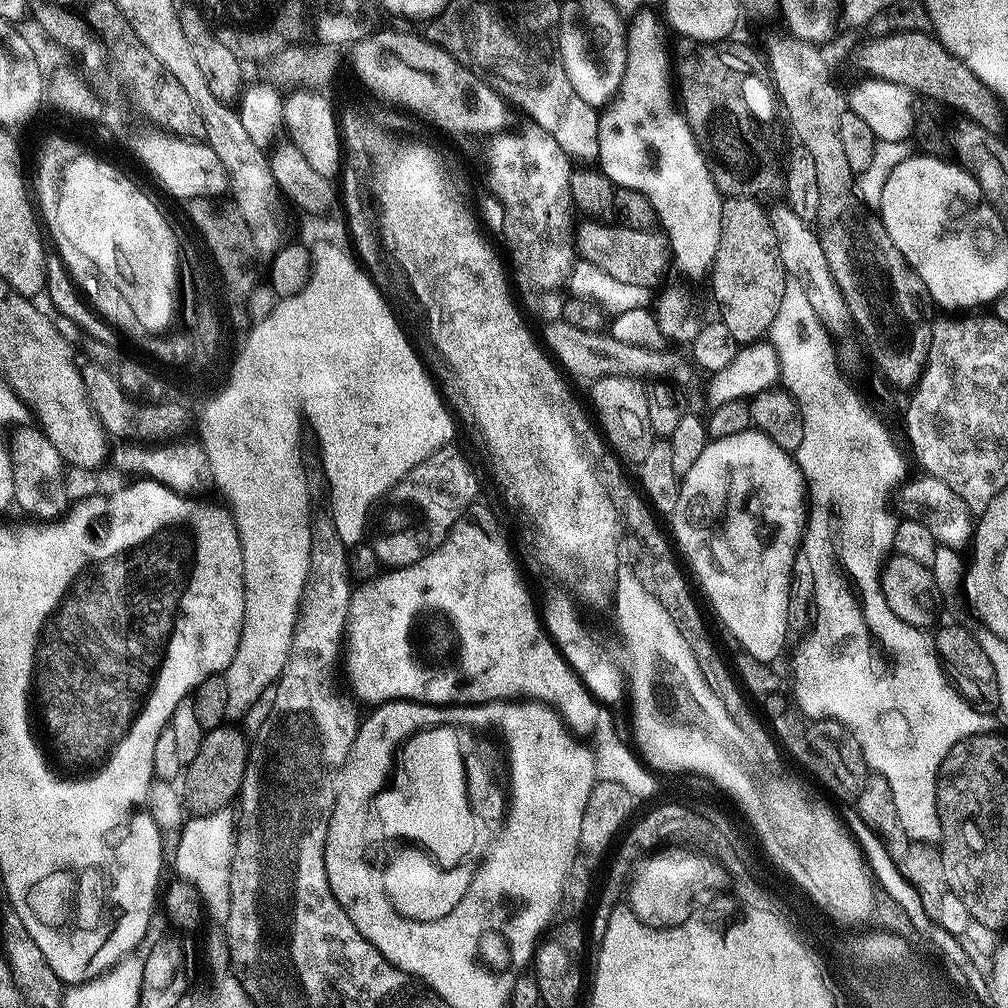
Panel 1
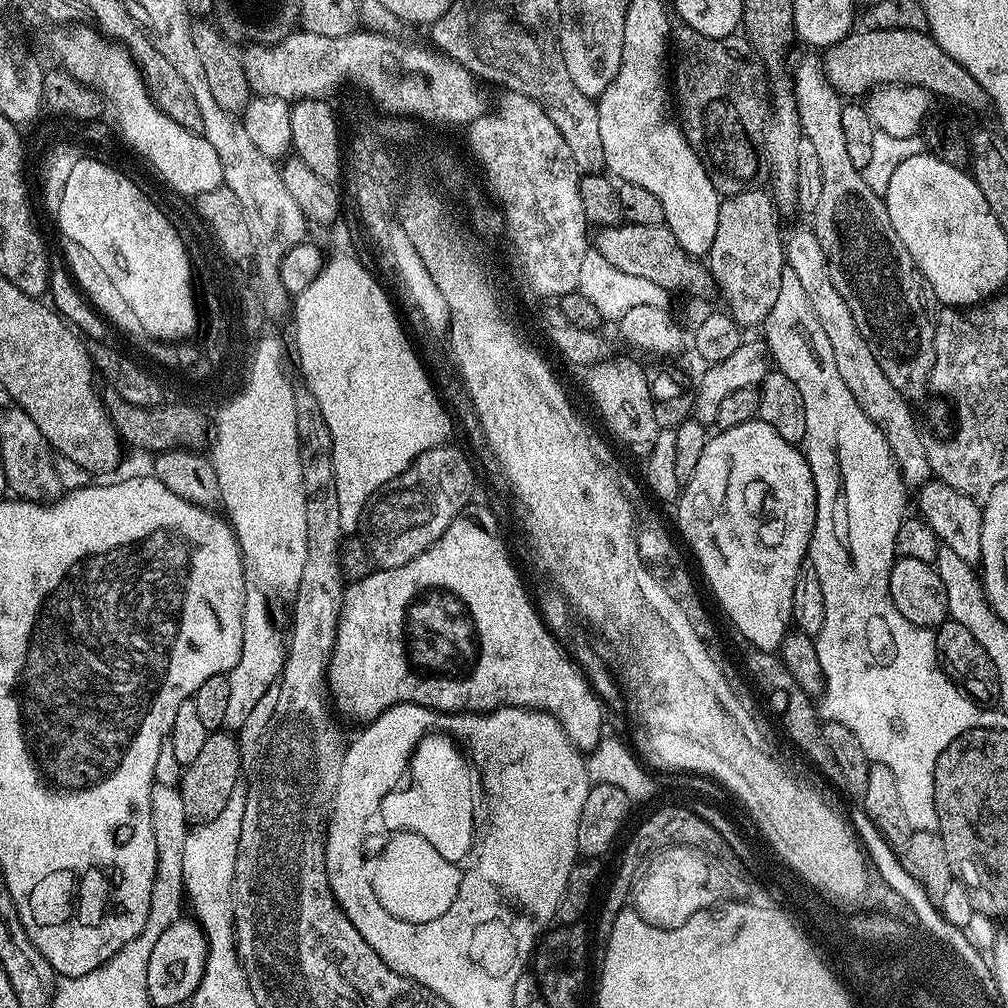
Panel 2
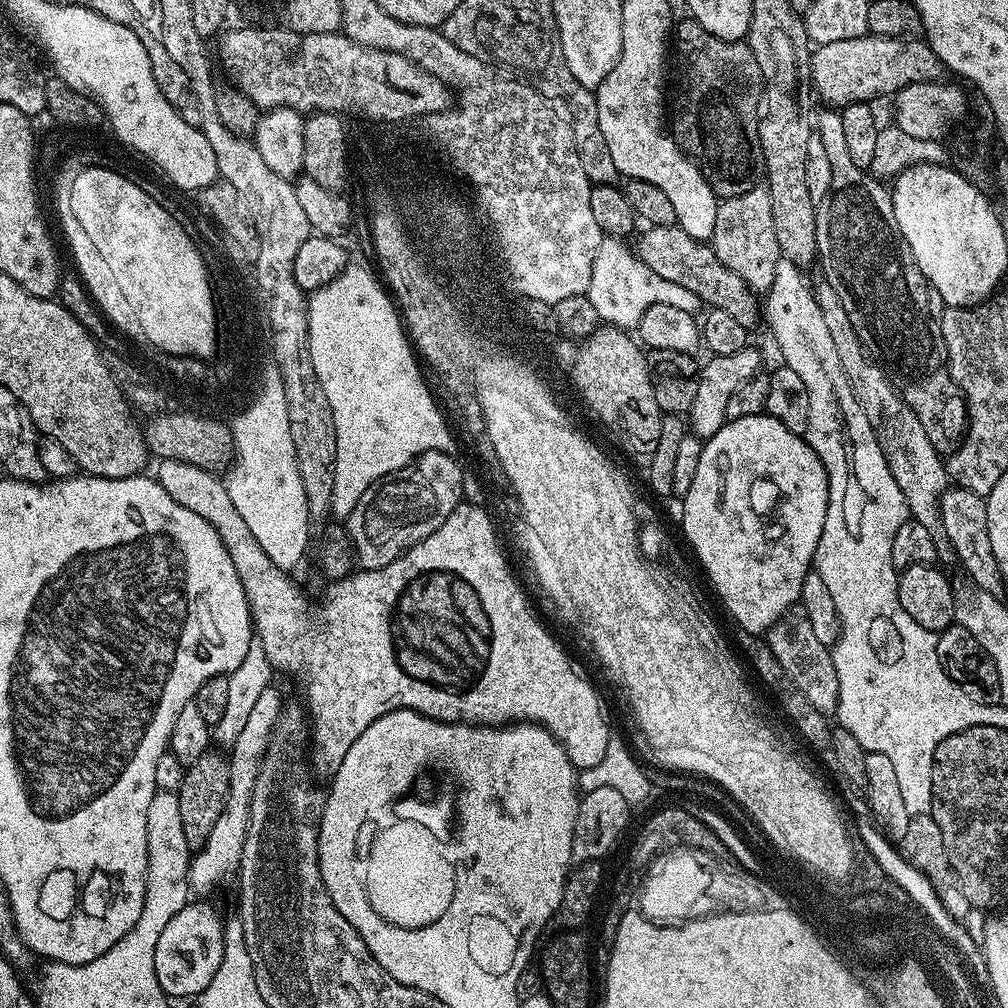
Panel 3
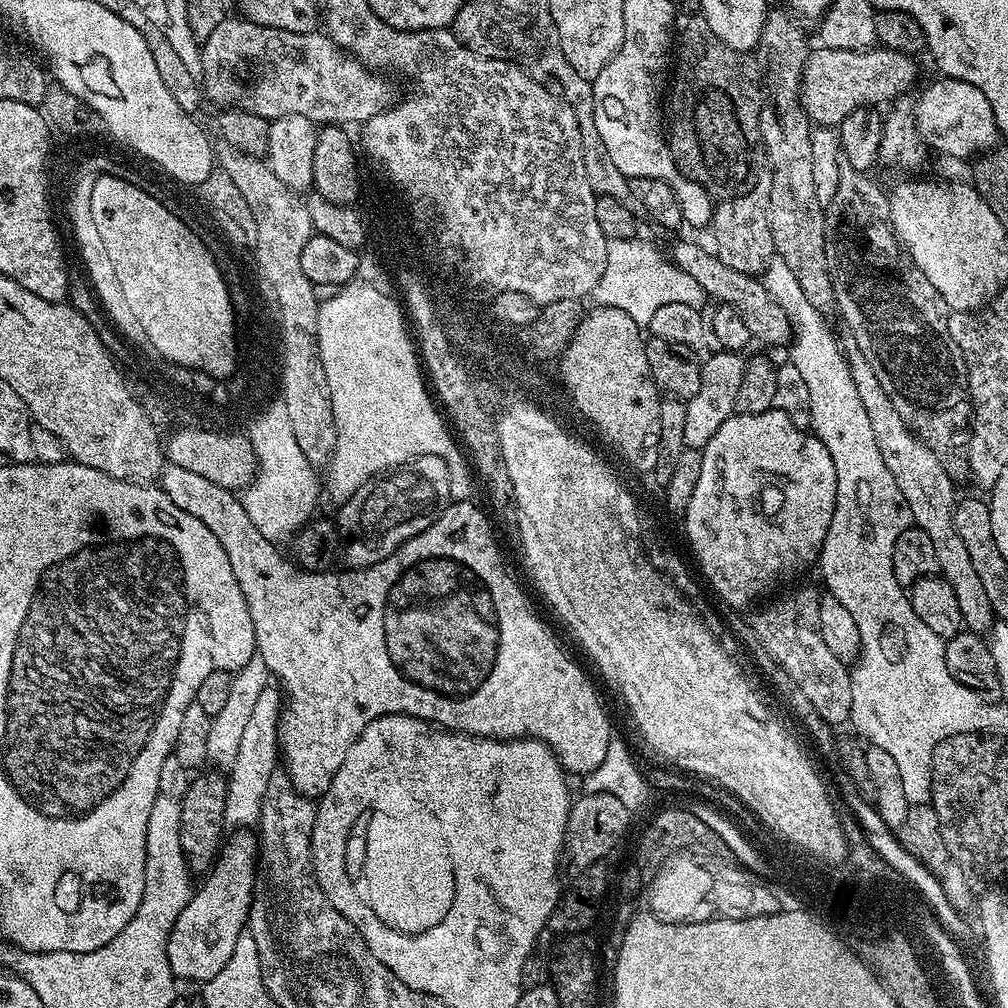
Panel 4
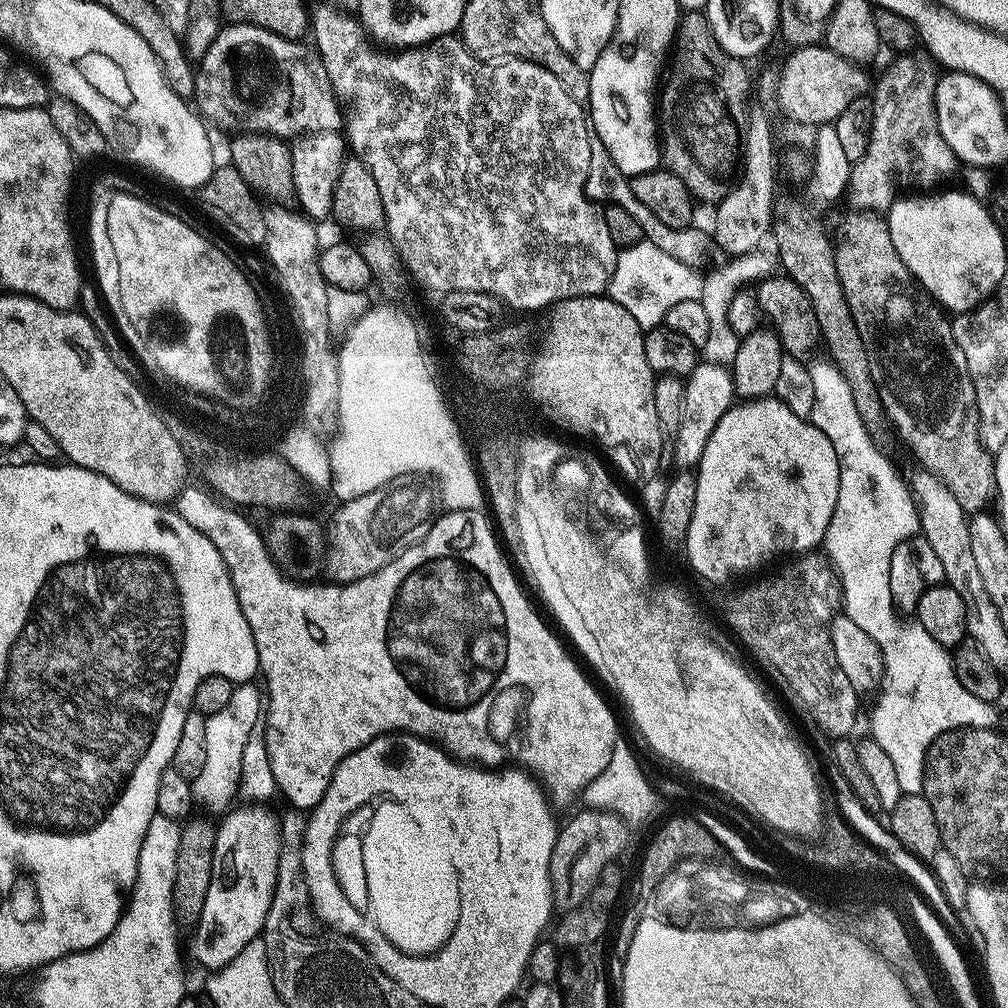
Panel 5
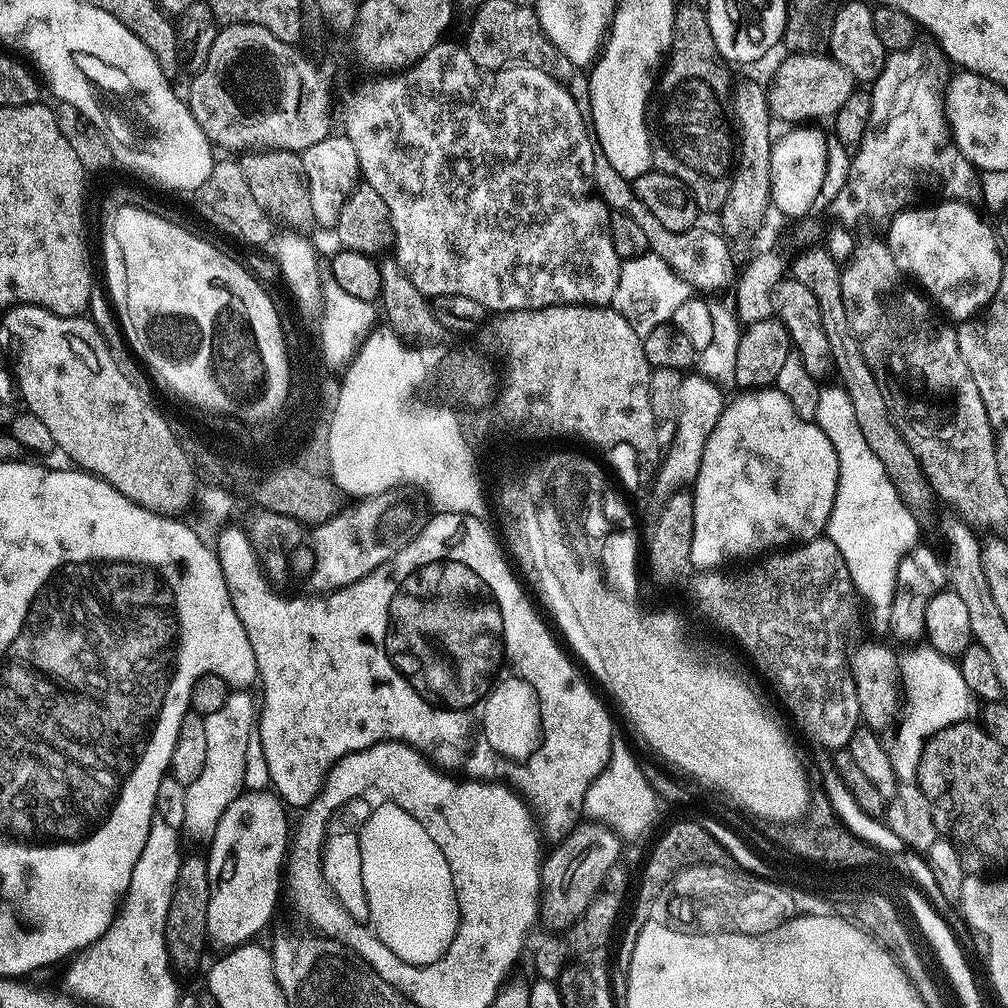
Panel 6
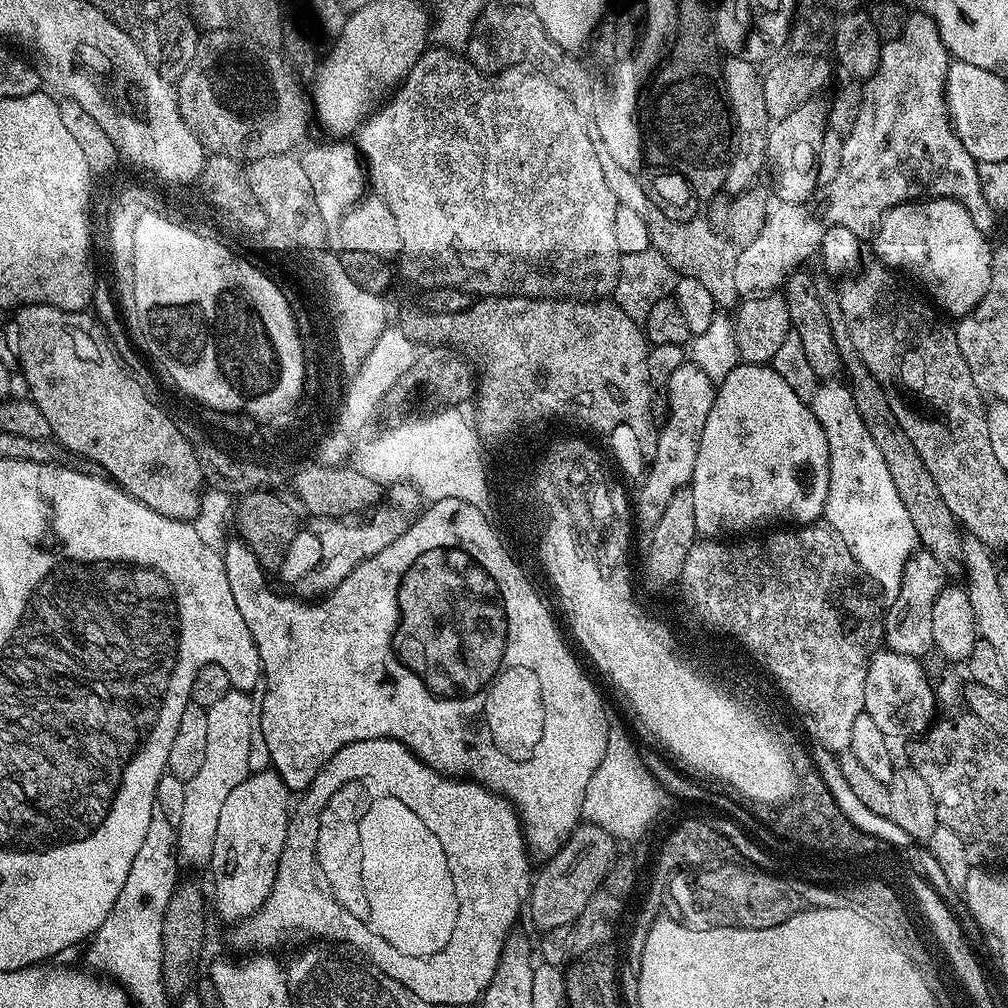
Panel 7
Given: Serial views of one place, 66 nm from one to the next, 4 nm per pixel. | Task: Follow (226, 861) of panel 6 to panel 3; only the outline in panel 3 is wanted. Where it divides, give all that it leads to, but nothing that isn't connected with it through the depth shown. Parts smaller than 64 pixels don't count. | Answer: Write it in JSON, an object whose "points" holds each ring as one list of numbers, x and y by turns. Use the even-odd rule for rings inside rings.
{"points":[[190,902,170,922,166,922,166,930,162,930,158,938,158,950,153,952,153,971,158,974,158,984,162,986,163,995,199,997,210,986,214,974,223,962,225,921,208,905,208,902,196,904]]}

